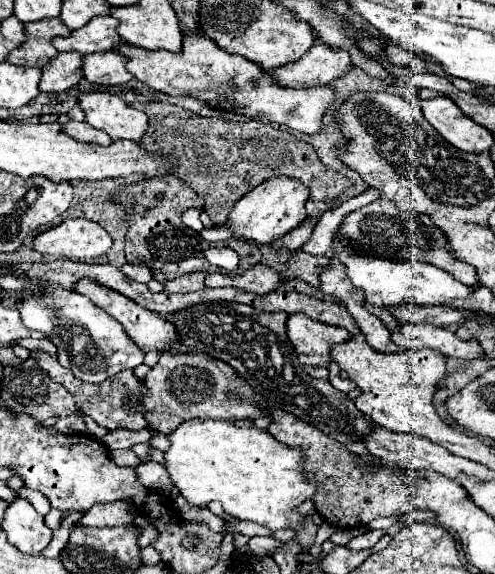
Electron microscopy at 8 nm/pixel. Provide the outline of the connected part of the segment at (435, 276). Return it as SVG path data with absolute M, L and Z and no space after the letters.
M343 236L333 238L333 252L343 262L353 286L365 292L365 298L371 306L397 306L397 304L429 306L429 304L445 304L453 298L467 298L473 294L469 286L455 280L449 272L433 264L425 264L419 260L395 262L395 260L379 258L379 256L363 256L361 252L355 252L349 240L345 240Z

